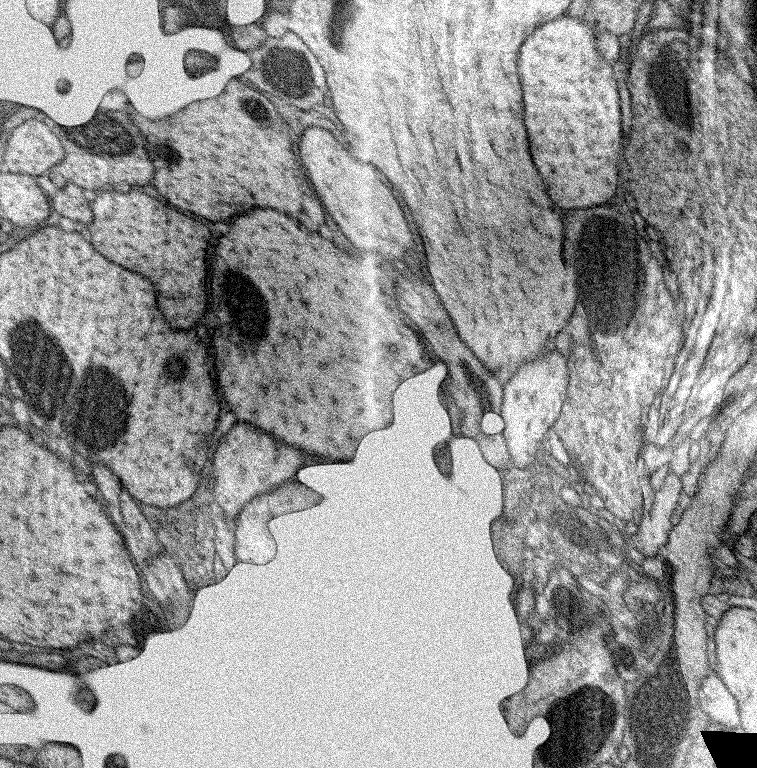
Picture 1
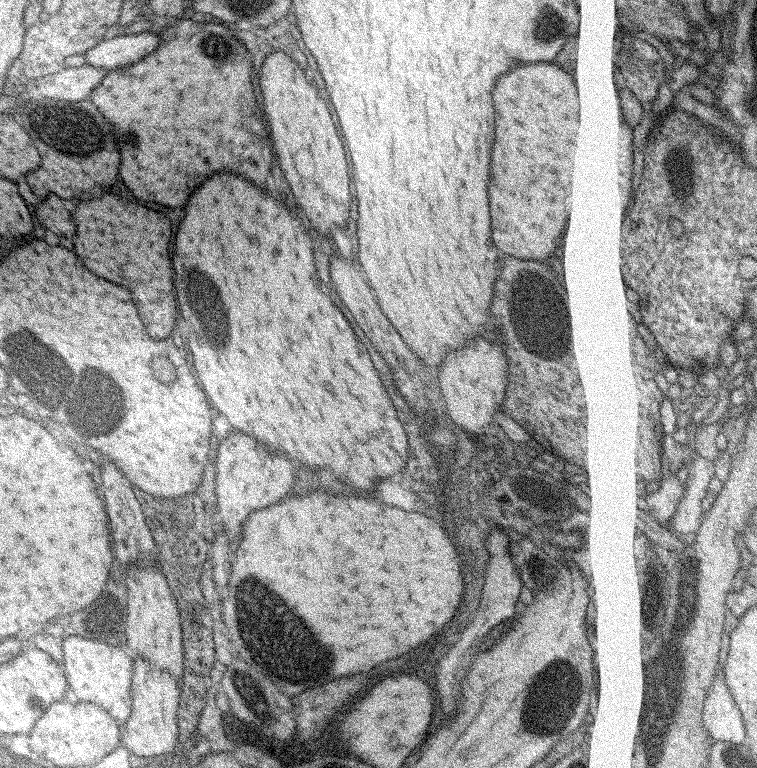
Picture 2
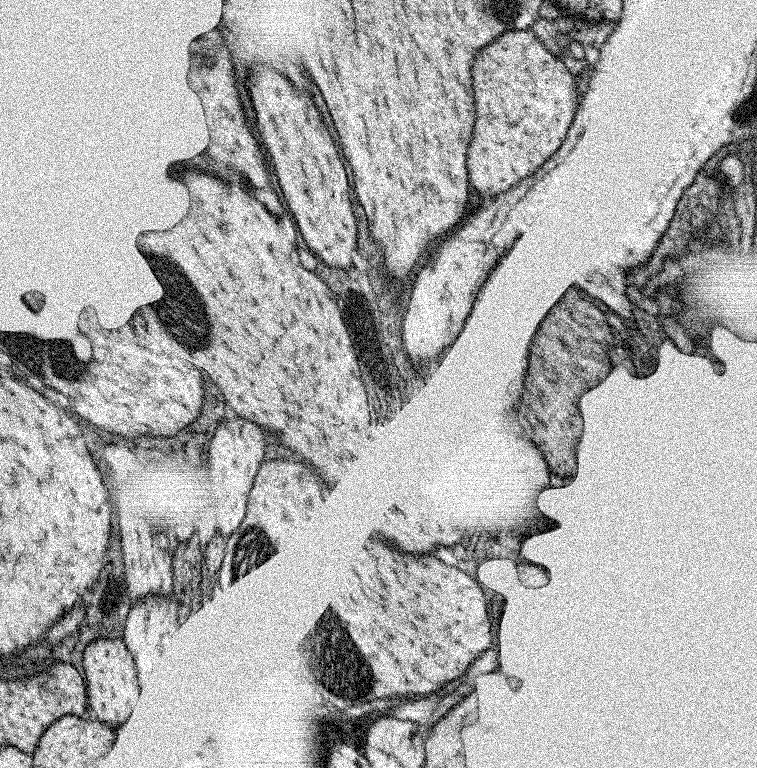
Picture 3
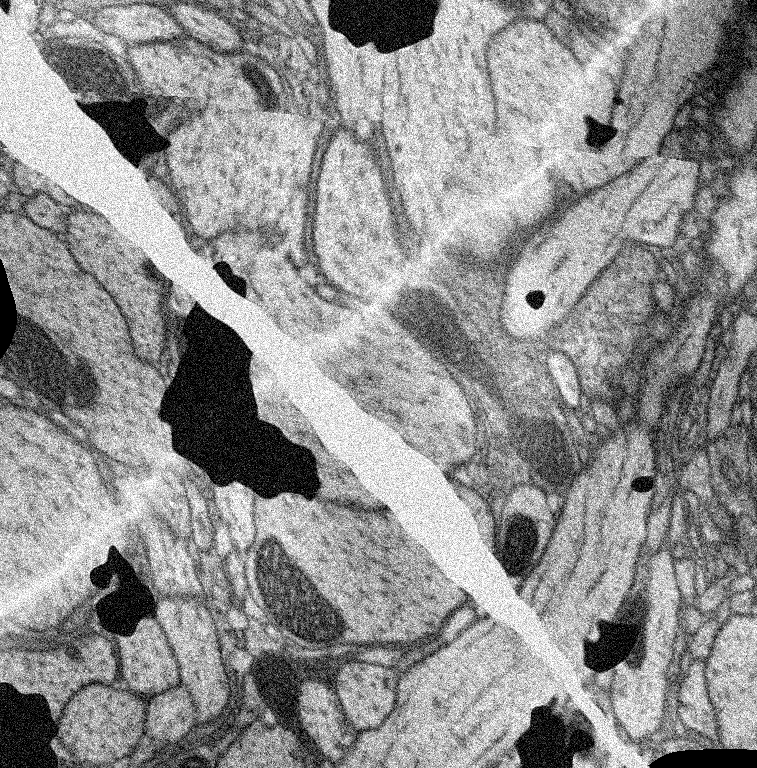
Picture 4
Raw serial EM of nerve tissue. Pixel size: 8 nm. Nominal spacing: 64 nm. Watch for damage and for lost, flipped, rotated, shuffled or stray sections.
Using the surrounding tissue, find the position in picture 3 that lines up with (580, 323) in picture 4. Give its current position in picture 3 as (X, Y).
(531, 392)

